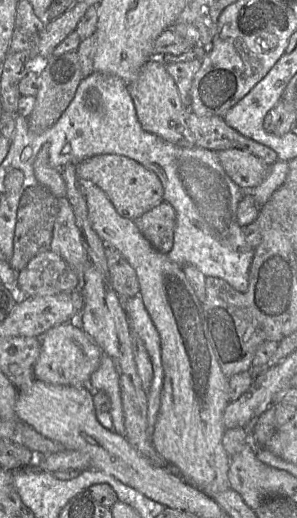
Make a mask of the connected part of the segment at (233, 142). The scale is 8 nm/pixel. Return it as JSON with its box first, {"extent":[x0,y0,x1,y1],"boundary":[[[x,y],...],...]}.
{"extent":[186,109,279,166],"boundary":[[[188,109],[186,122],[197,147],[216,152],[241,149],[262,159],[269,166],[279,160],[272,148],[241,135],[226,123],[224,117],[201,117]]]}

